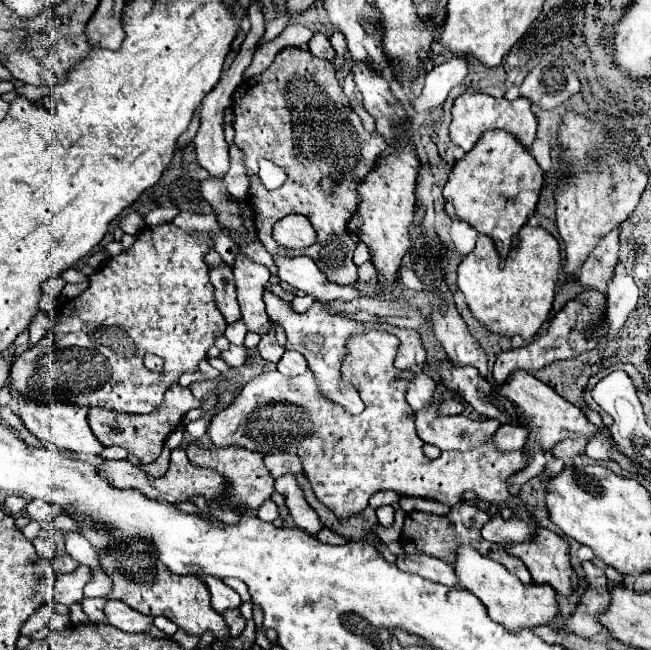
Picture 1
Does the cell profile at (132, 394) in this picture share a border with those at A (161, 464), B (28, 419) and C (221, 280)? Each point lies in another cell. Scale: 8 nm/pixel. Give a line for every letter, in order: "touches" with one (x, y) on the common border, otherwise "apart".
A: apart
B: touches (52, 400)
C: touches (214, 299)

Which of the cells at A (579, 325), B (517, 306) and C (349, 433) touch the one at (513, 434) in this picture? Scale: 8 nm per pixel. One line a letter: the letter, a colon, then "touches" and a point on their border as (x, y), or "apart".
A: apart
B: apart
C: touches (504, 449)

